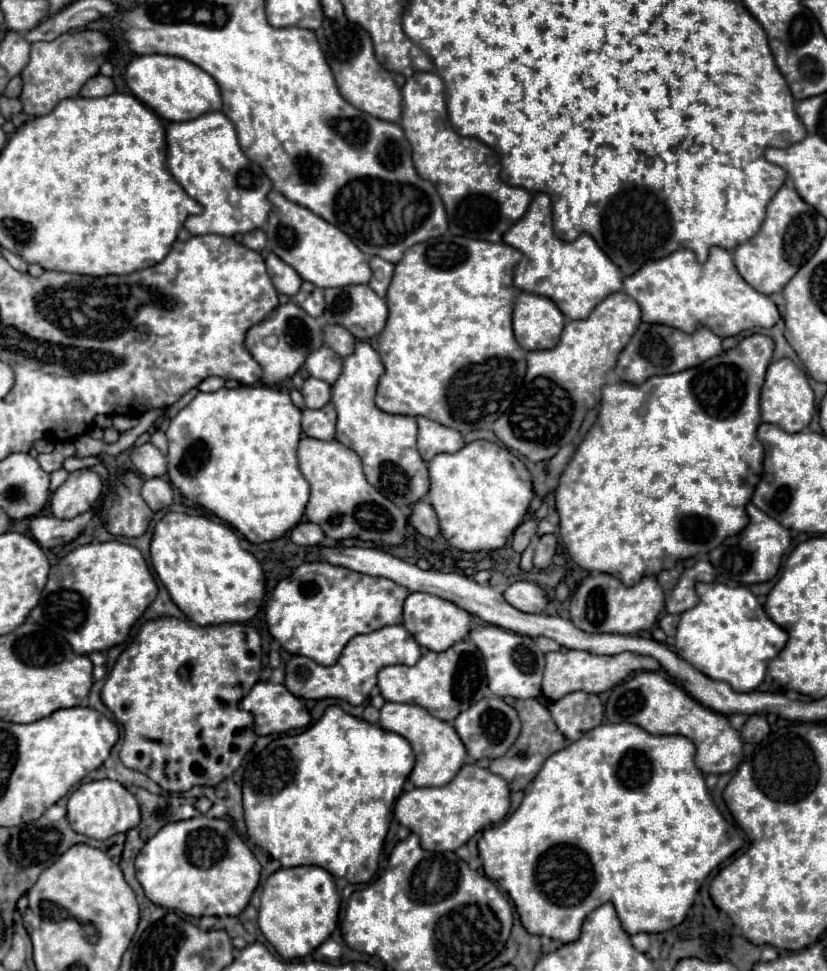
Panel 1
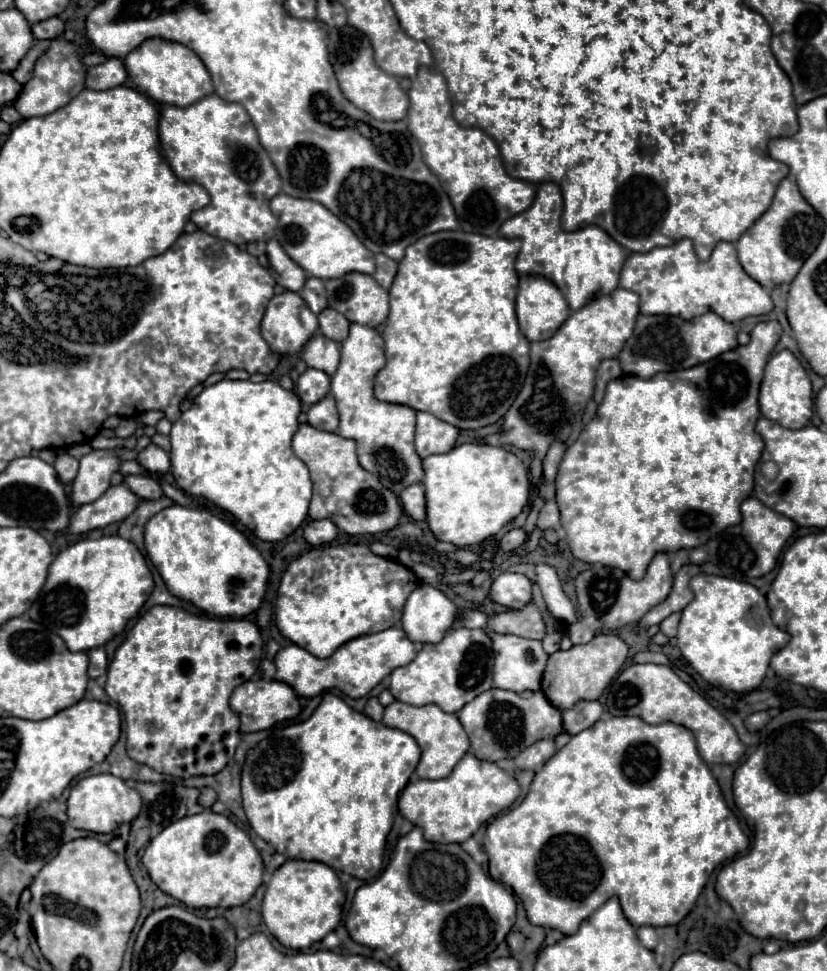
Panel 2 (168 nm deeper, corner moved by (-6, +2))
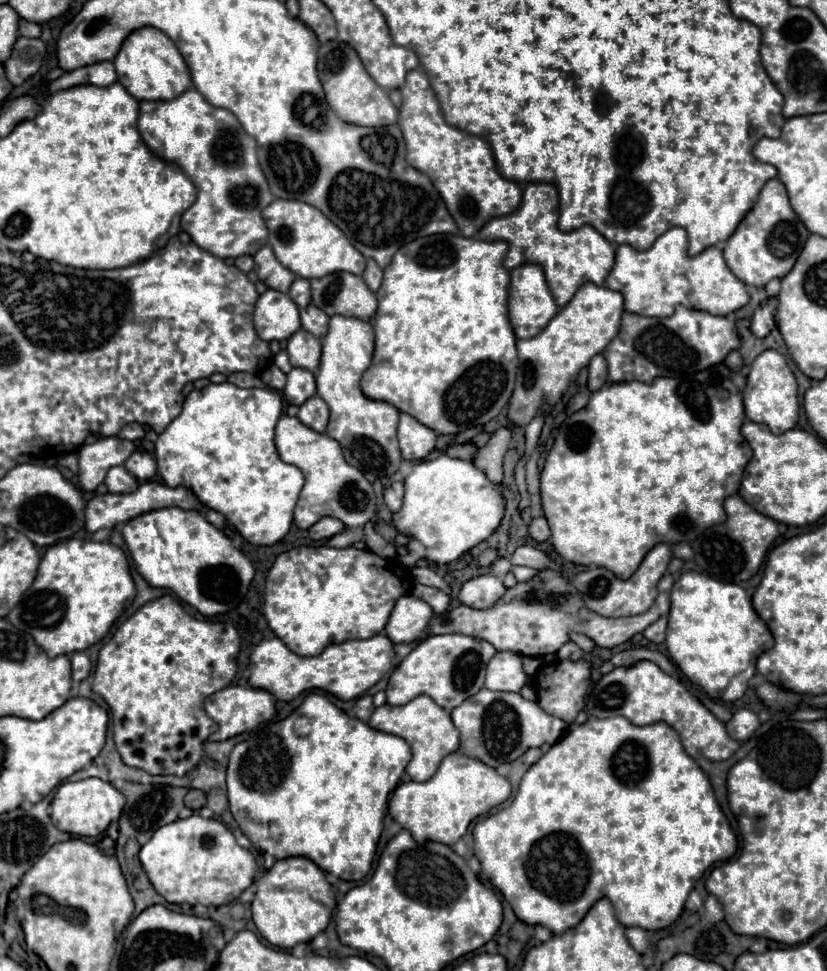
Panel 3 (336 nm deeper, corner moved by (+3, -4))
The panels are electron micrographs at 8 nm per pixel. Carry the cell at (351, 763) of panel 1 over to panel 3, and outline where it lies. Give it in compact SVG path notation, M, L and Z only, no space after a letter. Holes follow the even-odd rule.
M311 692L289 718L257 728L249 740L233 748L227 766L231 814L253 846L273 858L305 856L321 870L357 882L371 870L389 794L397 788L409 760L411 748L403 738L373 730L367 722L347 716L325 695Z

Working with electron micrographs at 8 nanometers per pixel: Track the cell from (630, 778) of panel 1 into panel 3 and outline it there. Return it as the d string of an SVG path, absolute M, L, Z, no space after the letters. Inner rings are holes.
M615 716L615 718L605 718L605 720L589 718L585 724L569 728L569 732L565 732L563 738L557 740L551 746L551 750L547 754L543 754L527 770L527 774L521 780L515 800L505 810L497 812L493 816L487 816L475 824L473 838L475 838L473 850L481 862L481 876L491 886L501 890L501 894L511 904L513 912L517 914L517 918L521 922L527 922L531 926L541 924L541 926L549 928L553 934L563 934L563 932L567 932L567 928L573 928L575 924L579 924L579 920L583 920L583 916L589 912L591 904L595 904L595 900L599 900L599 898L609 898L613 902L615 912L617 912L617 920L623 926L637 926L643 930L667 928L679 918L689 892L693 890L695 882L703 876L703 872L707 868L711 868L715 862L729 860L737 852L737 838L731 832L727 818L721 812L721 808L713 796L713 788L709 784L709 778L703 774L703 770L697 766L697 762L691 756L687 756L681 740L679 740L679 734L665 722L657 722L657 724L649 724L649 726L635 726L625 716Z

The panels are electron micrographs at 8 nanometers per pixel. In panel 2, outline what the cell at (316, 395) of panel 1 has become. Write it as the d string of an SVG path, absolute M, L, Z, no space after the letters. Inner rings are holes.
M308 368L306 372L302 372L296 382L296 394L306 404L316 404L328 392L330 392L330 376L314 368Z

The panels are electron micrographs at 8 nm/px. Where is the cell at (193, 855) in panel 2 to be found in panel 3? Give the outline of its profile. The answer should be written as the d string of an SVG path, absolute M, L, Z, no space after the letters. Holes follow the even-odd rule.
M193 814L185 820L175 820L171 824L165 824L159 828L153 838L141 848L139 852L141 866L153 884L153 888L171 904L203 904L203 906L225 906L241 896L243 890L247 890L253 884L255 878L255 858L249 850L241 848L235 840L235 836L227 830L225 824L213 818L201 818L199 814Z

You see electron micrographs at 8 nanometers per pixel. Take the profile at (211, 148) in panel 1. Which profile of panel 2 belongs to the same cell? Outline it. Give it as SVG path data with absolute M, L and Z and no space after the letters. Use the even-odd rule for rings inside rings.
M208 94L186 108L162 104L158 136L174 174L204 186L210 194L210 204L190 216L200 230L236 246L268 242L274 236L278 222L268 204L282 188L280 176L260 146L244 106L226 102L216 94Z

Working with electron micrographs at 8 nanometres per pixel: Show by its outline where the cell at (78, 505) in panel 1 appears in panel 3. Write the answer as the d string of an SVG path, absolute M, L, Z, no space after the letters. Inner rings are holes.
M117 436L99 438L93 444L85 444L79 450L79 488L85 492L93 492L105 480L109 468L125 464L133 450L135 444L131 440L123 440Z

